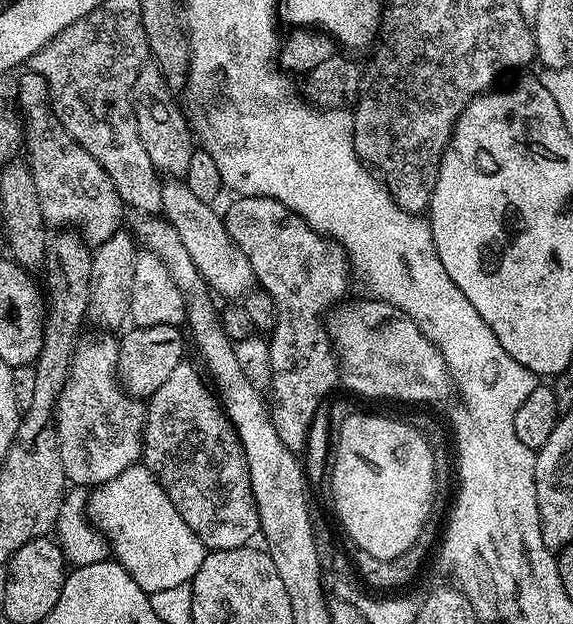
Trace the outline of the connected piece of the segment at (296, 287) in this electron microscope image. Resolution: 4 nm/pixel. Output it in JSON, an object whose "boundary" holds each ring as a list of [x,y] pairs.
{"boundary":[[[254,195],[237,197],[234,198],[234,200],[234,203],[229,207],[229,212],[224,212],[223,215],[227,233],[232,237],[233,244],[247,257],[247,261],[253,270],[254,280],[259,284],[260,290],[267,292],[267,294],[272,297],[273,304],[277,307],[278,316],[283,320],[283,327],[285,323],[285,343],[275,343],[275,341],[269,343],[269,370],[271,372],[271,388],[273,387],[274,399],[274,403],[271,403],[273,423],[277,426],[278,437],[283,440],[289,448],[301,449],[304,448],[305,438],[309,436],[309,426],[315,417],[315,413],[322,410],[324,403],[321,402],[324,401],[325,394],[327,394],[333,386],[338,386],[339,383],[339,364],[329,338],[329,332],[323,320],[332,312],[334,307],[338,306],[338,304],[346,298],[345,290],[349,287],[349,275],[351,279],[351,264],[348,255],[346,255],[345,250],[343,250],[339,244],[334,243],[329,236],[321,234],[320,231],[315,230],[311,225],[307,225],[307,221],[303,221],[297,215],[293,214],[291,209],[287,209],[279,201],[268,199],[267,197],[255,197]]]}

